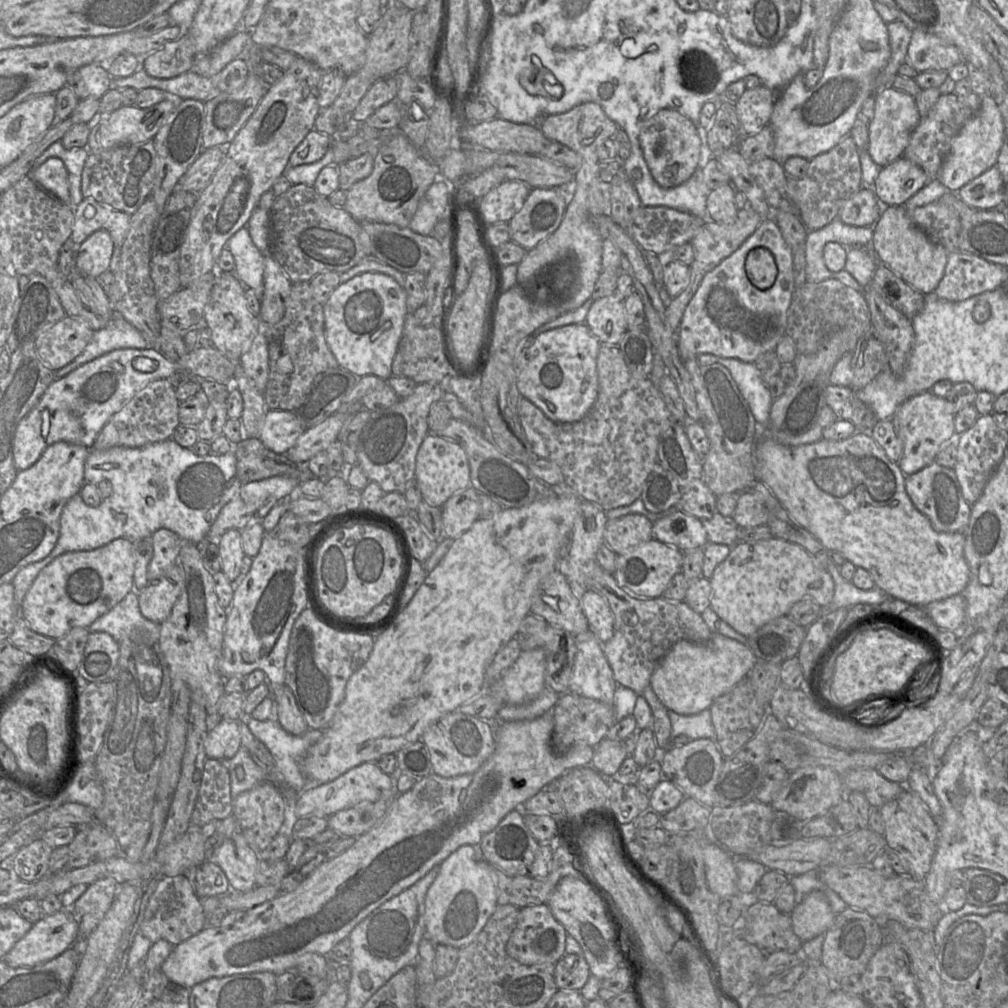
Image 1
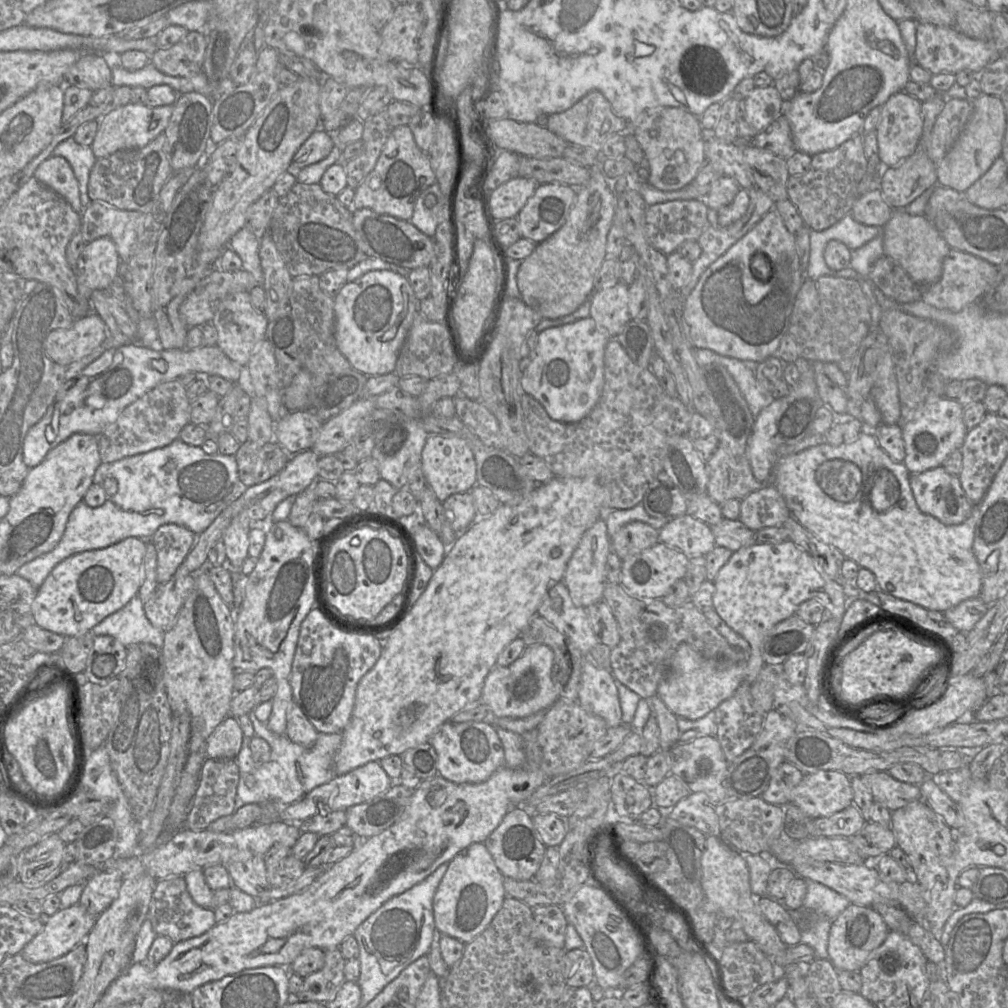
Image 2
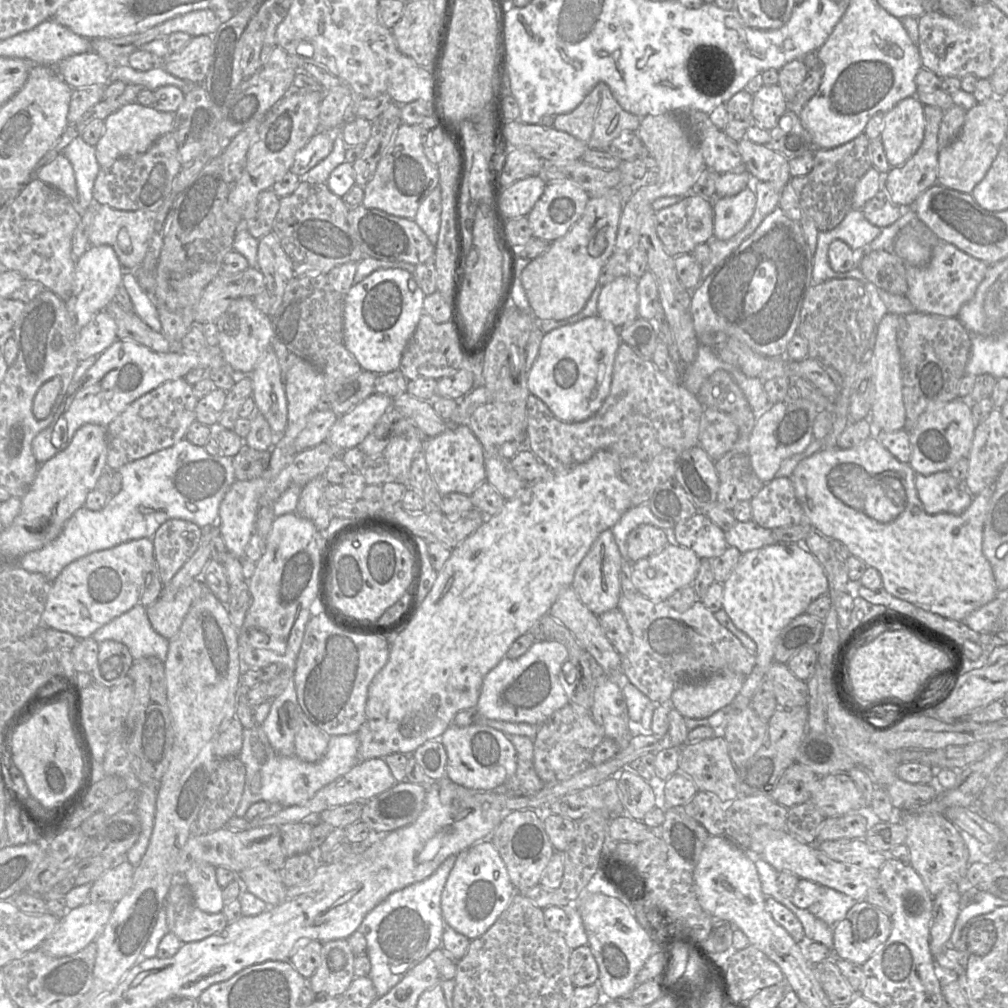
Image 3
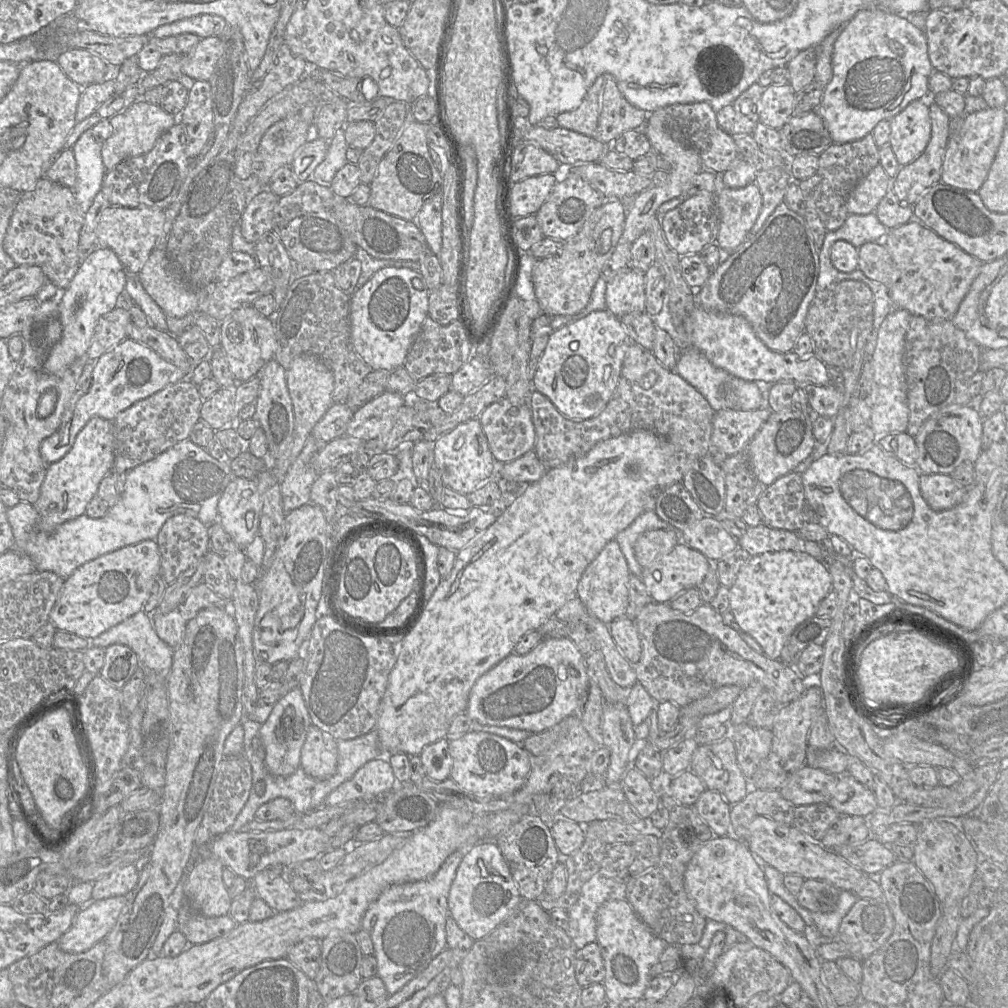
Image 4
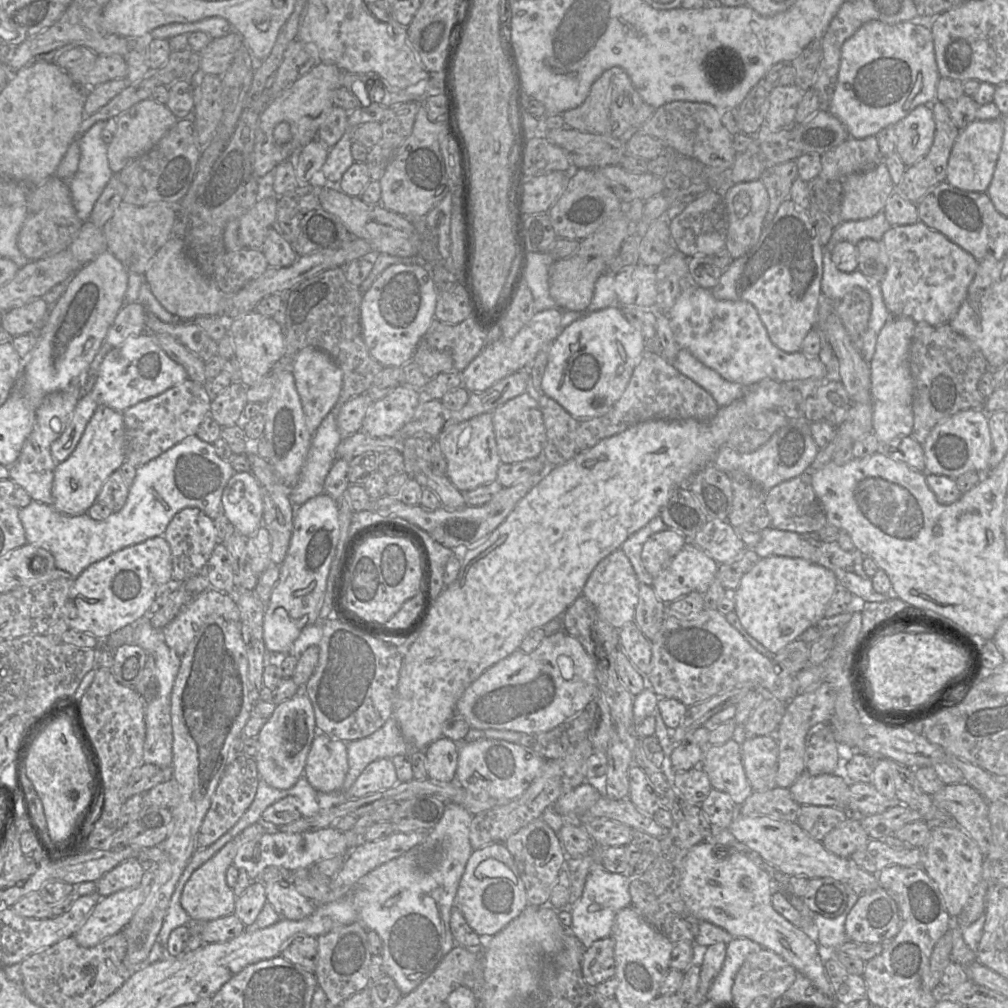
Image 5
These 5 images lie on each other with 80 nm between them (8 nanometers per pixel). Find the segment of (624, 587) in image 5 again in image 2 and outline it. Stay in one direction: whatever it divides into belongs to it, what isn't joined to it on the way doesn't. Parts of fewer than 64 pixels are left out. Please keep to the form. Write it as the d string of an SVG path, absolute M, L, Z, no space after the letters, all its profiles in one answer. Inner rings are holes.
M599 518L583 534L578 546L568 561L564 573L563 582L569 590L575 606L586 608L603 600L603 591L607 583L606 563L609 553L612 551L610 537L606 522Z

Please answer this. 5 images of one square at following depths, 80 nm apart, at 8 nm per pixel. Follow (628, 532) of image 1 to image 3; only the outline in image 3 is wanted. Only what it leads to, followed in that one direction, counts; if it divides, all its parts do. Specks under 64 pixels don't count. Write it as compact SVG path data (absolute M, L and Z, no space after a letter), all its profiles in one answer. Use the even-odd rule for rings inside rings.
M639 525L627 537L629 560L635 562L661 552L669 544L667 533L652 525Z

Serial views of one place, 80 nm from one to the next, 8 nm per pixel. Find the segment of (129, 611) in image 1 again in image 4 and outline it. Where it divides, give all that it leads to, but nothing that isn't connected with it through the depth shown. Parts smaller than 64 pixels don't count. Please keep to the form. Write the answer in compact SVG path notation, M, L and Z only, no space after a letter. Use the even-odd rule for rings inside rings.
M143 609L90 640L89 646L106 648L113 644L126 645L136 653L139 667L149 671L146 672L147 689L153 684L166 684L172 667L174 649L159 638L151 616Z

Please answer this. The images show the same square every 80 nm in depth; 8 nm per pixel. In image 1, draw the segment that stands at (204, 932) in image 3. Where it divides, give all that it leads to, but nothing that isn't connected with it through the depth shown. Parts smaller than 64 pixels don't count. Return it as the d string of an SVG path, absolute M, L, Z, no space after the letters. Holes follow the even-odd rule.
M189 876L163 877L154 884L139 931L152 943L167 940L173 946L187 940L206 927L201 899L195 893Z

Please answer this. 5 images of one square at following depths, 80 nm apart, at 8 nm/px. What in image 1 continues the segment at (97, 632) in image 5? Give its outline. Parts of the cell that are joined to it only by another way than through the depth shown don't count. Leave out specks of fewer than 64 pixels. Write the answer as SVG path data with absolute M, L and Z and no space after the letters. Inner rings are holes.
M117 538L90 551L66 552L45 566L22 602L22 615L36 633L61 639L74 627L88 628L134 589L133 541Z

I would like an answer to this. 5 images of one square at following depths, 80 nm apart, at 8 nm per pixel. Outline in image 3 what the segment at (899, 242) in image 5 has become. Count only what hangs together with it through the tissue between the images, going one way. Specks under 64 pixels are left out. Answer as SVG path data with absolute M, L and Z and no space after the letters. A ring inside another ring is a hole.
M940 239L932 247L930 261L922 267L905 263L908 291L906 297L918 313L946 318L956 317L961 307L971 300L986 276L989 265L972 257L955 245Z

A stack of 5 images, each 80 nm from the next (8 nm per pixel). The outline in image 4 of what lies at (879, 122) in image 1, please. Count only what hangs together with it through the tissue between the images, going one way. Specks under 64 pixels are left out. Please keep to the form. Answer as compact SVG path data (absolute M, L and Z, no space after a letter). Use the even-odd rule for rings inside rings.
M914 100L889 120L889 144L900 167L913 162L926 149L931 137L929 107L933 103Z

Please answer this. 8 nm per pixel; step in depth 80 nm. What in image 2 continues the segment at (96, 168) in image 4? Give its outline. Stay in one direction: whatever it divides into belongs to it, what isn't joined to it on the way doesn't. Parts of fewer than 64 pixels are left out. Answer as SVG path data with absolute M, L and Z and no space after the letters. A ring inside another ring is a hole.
M70 137L55 147L52 156L61 156L69 162L78 181L80 203L84 208L92 201L88 195L88 181L97 160L91 146L80 145Z

